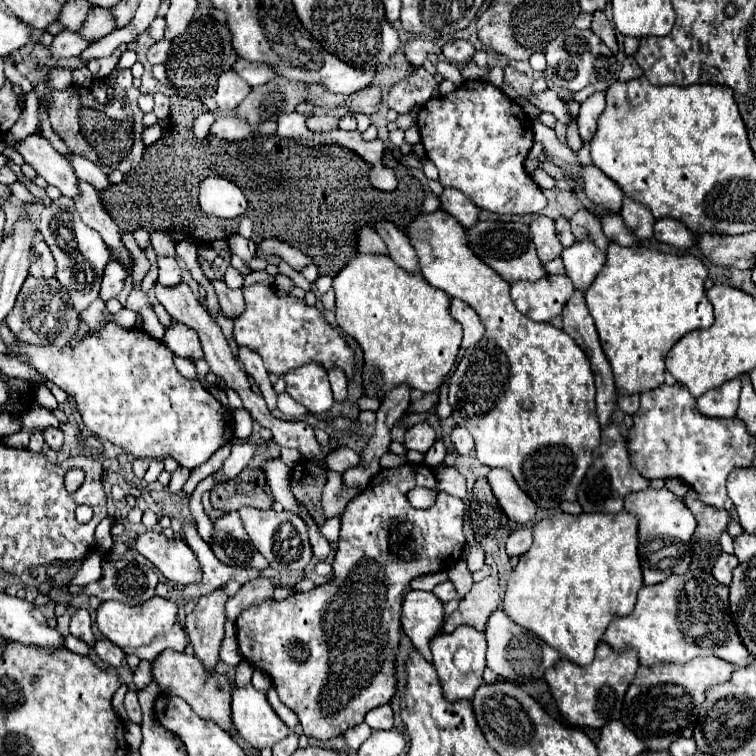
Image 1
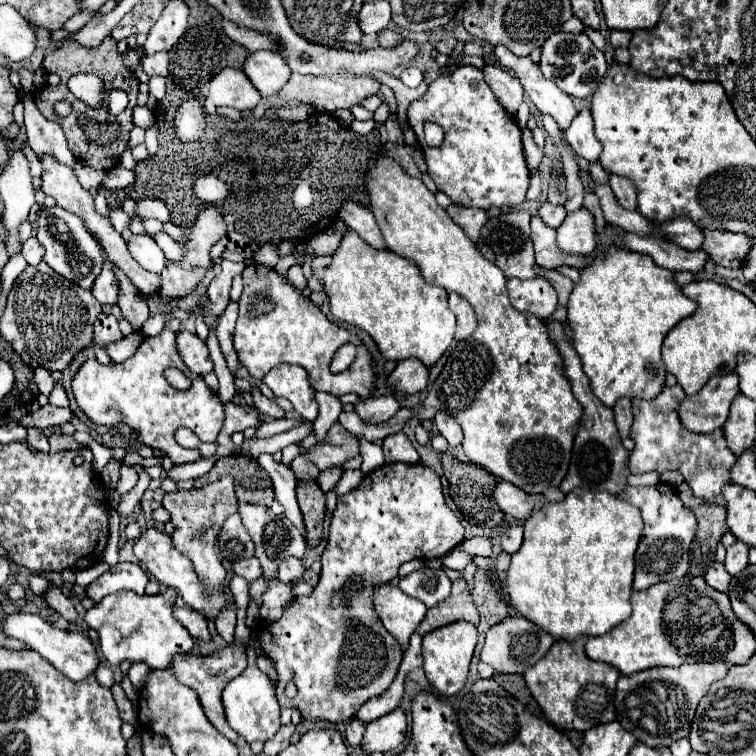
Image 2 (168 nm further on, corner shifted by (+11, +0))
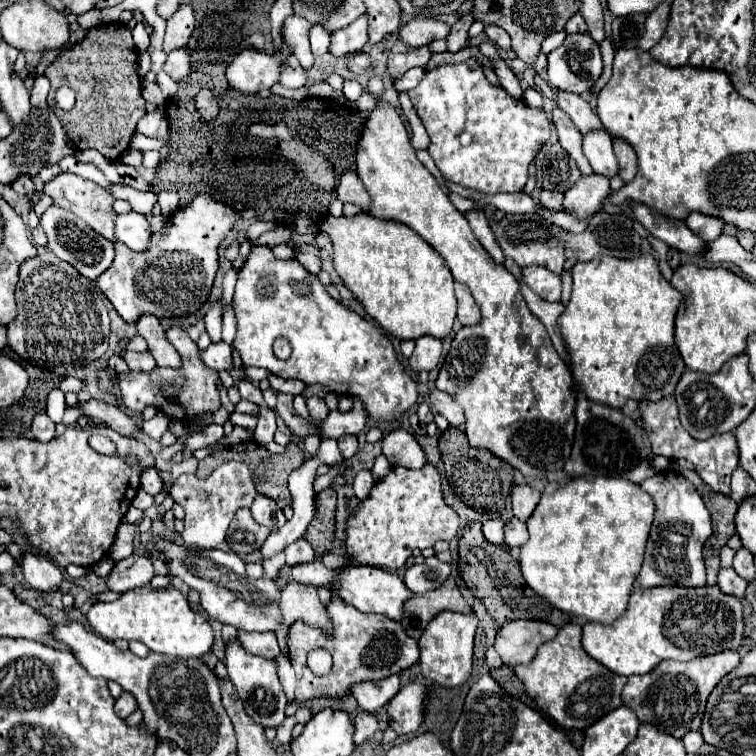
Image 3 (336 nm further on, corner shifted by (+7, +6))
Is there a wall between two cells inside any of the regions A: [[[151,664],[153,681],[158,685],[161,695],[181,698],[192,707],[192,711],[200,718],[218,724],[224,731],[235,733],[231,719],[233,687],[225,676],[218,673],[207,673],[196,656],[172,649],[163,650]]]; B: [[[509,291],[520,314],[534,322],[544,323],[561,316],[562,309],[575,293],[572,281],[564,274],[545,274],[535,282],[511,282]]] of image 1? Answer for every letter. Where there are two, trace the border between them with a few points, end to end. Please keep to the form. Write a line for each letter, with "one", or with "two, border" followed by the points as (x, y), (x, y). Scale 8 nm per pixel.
A: one
B: one

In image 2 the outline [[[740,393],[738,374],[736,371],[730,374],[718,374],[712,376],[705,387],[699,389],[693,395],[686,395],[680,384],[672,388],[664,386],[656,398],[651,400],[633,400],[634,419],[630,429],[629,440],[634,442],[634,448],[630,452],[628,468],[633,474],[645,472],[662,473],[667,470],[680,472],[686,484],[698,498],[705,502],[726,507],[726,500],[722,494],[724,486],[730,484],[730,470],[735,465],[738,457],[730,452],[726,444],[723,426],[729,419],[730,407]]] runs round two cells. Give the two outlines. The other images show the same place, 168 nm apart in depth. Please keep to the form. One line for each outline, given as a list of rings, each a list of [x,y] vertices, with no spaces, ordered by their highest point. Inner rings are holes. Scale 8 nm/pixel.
[[[736,371],[712,376],[699,392],[685,395],[679,402],[677,413],[682,427],[701,435],[723,429],[731,404],[739,393]]]
[[[677,383],[672,388],[664,386],[656,398],[632,401],[634,419],[629,440],[634,442],[634,448],[628,461],[629,471],[633,475],[676,470],[682,474],[686,484],[689,484],[698,498],[726,507],[722,491],[726,484],[730,484],[730,470],[738,457],[728,449],[722,429],[701,435],[682,427],[677,409],[685,395],[683,388]]]

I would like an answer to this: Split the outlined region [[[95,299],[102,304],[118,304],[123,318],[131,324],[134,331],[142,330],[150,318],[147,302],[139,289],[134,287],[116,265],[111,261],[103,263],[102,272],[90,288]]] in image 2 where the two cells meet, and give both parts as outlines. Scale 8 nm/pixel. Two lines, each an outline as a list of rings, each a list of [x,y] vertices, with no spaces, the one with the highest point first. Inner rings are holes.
[[[111,261],[103,263],[102,272],[97,276],[93,287],[90,288],[95,299],[102,304],[118,304],[119,279]]]
[[[114,265],[114,271],[119,279],[118,306],[123,314],[122,317],[131,324],[134,331],[139,332],[150,318],[147,302],[139,289],[130,283],[125,273],[116,265]]]

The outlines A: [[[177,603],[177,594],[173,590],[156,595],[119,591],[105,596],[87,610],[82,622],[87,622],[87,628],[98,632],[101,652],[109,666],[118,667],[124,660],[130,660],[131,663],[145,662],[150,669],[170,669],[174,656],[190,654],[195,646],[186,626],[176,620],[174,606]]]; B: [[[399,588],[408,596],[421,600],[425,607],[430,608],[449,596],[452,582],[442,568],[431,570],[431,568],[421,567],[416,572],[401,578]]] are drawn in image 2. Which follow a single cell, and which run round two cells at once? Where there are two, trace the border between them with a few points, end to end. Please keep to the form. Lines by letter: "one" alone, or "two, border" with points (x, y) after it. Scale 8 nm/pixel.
A: one
B: one

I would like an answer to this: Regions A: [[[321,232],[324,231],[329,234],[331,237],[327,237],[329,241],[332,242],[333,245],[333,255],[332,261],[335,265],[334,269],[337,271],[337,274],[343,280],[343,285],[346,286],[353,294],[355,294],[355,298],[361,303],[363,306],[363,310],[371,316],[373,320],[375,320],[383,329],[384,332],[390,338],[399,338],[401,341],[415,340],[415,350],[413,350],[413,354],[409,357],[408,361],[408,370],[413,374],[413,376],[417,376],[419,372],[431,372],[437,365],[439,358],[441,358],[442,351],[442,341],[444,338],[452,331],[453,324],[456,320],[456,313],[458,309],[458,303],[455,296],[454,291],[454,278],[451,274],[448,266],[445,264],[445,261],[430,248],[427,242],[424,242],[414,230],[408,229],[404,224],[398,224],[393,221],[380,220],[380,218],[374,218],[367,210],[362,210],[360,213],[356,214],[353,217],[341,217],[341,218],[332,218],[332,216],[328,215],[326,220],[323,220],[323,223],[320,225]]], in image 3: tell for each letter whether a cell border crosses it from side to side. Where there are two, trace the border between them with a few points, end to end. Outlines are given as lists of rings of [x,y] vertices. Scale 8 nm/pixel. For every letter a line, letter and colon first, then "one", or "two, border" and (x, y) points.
A: two, border (416, 341), (425, 334), (432, 335), (441, 341)

